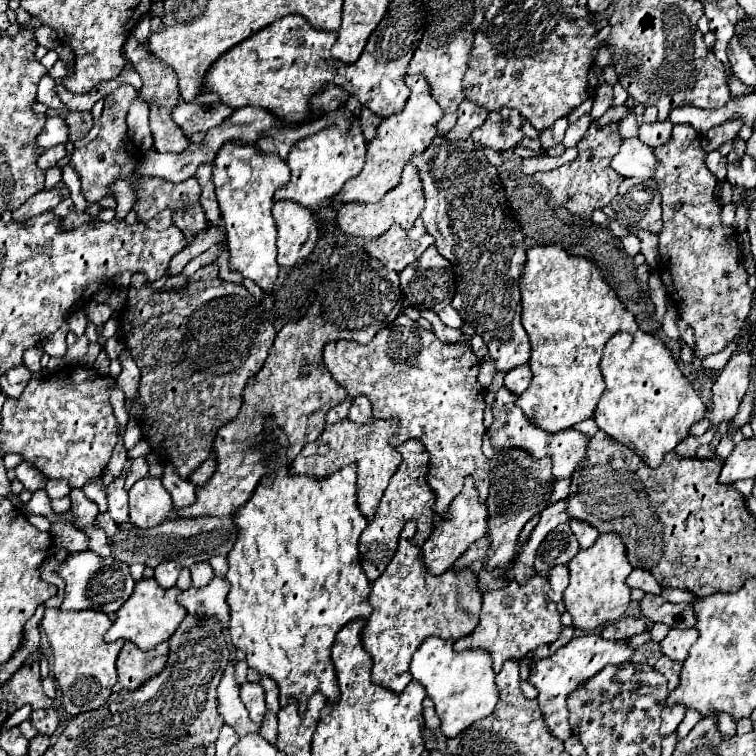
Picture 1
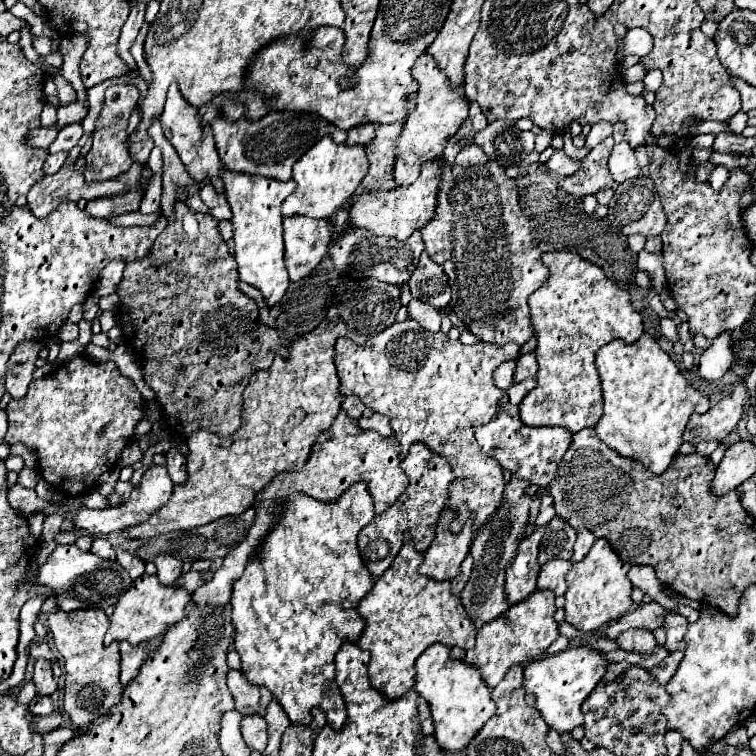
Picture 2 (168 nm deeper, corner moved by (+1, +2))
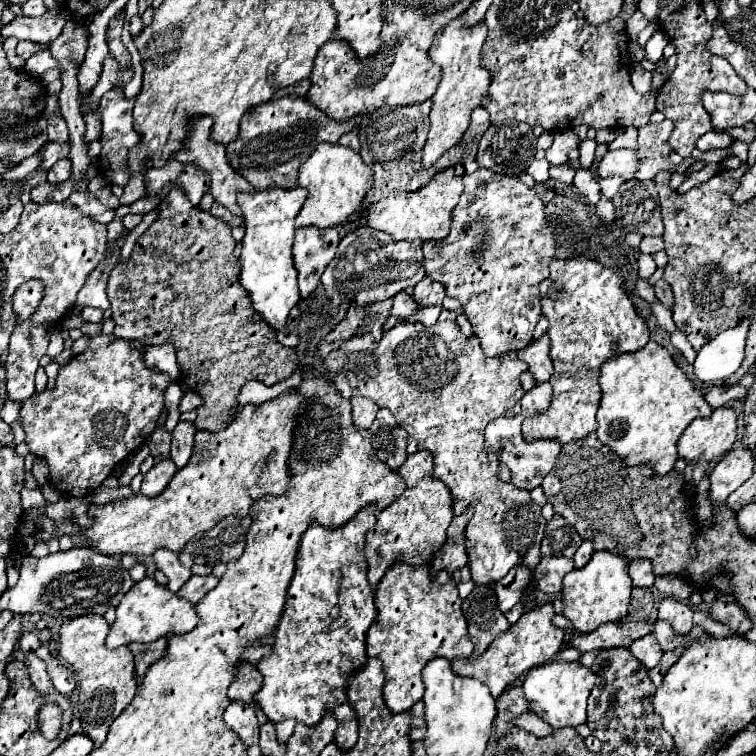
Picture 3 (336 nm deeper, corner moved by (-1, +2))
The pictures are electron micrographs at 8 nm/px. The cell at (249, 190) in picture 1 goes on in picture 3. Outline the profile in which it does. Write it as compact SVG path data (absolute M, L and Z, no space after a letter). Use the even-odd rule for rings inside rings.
M267 188L255 192L239 192L237 204L243 210L245 236L241 248L241 286L249 292L255 310L273 328L283 328L291 308L299 302L297 270L293 266L293 232L295 216L307 198L305 188Z

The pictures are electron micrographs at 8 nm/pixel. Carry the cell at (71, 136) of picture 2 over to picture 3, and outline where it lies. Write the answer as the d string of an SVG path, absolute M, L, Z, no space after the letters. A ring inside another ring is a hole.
M49 142L47 146L45 146L45 152L43 152L43 162L41 162L41 170L49 170L59 158L67 158L69 156L69 142L63 142L63 144L59 144L59 142Z

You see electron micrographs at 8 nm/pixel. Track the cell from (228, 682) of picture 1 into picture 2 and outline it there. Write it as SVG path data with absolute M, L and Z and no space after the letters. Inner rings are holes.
M245 716L241 722L241 732L245 742L257 750L263 752L267 748L267 722L259 716Z

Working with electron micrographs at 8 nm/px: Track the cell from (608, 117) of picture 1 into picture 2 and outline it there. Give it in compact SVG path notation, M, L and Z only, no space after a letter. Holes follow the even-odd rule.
M599 122L591 128L589 134L586 137L585 147L595 148L596 145L600 144L605 138L612 135L613 125L609 122Z

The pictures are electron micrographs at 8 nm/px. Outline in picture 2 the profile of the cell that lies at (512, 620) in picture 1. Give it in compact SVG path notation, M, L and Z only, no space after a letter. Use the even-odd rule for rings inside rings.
M537 590L529 598L525 598L519 604L513 604L505 616L499 616L497 620L485 624L477 636L477 644L471 650L453 648L451 660L463 660L465 664L475 666L481 672L481 678L487 682L487 686L497 686L507 670L513 664L523 664L527 660L533 660L541 656L559 636L557 622L553 620L555 614L555 596L553 592Z

